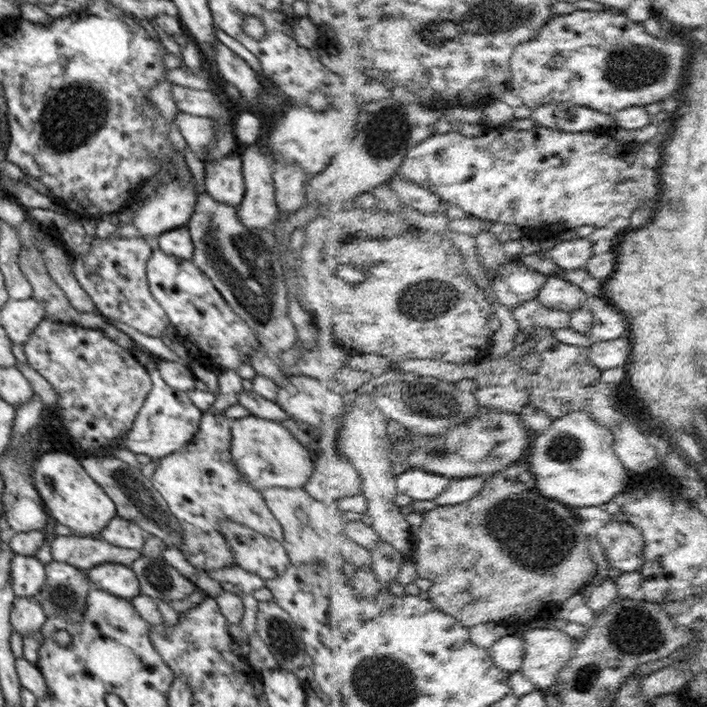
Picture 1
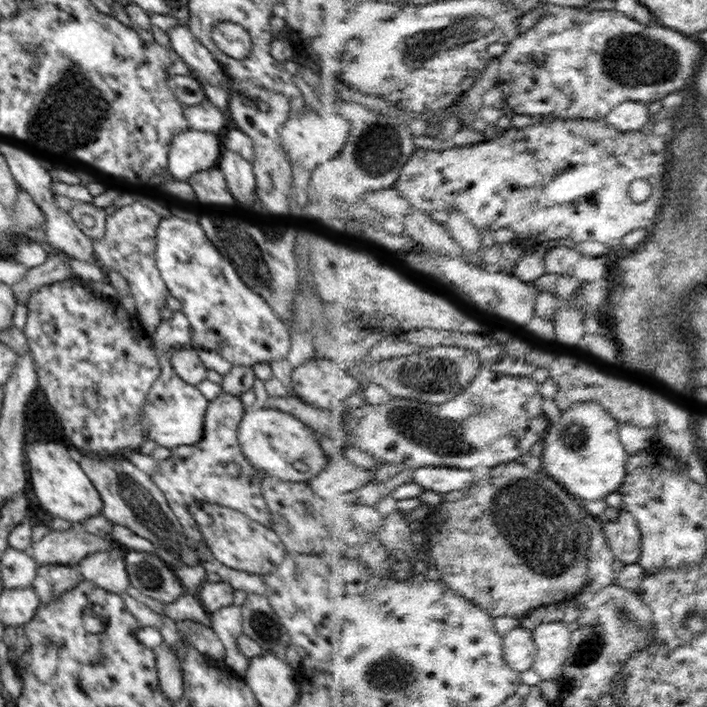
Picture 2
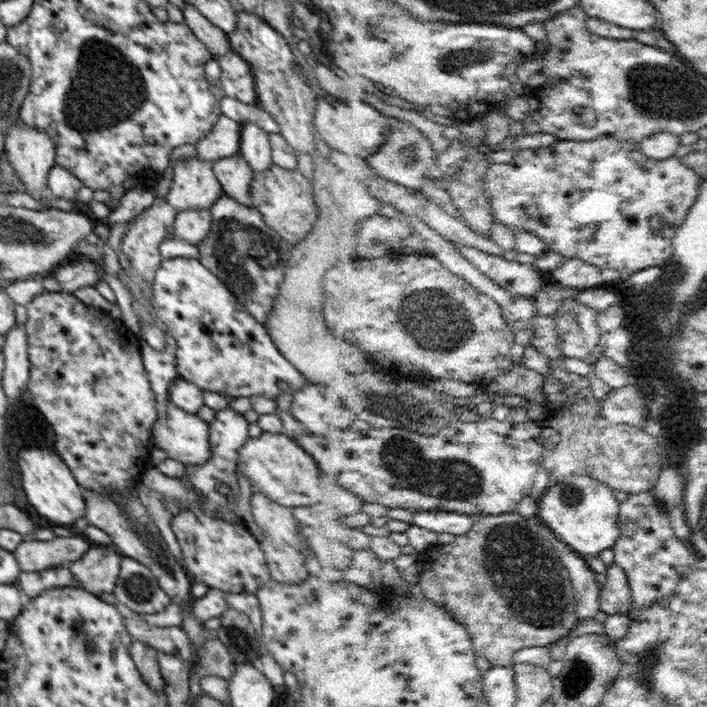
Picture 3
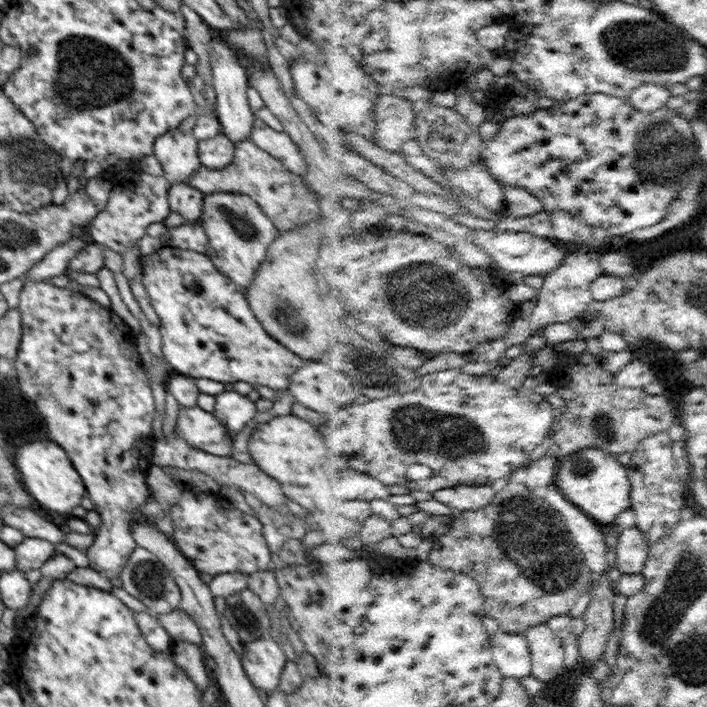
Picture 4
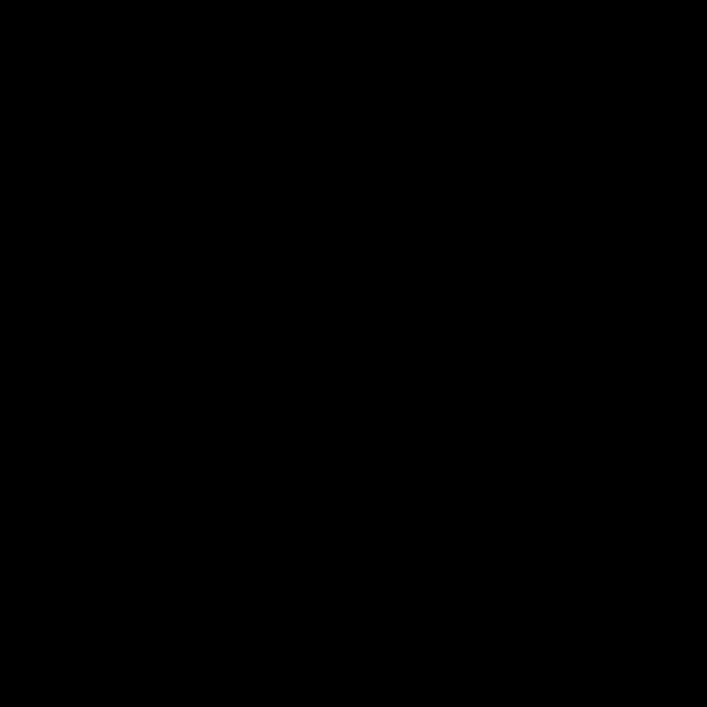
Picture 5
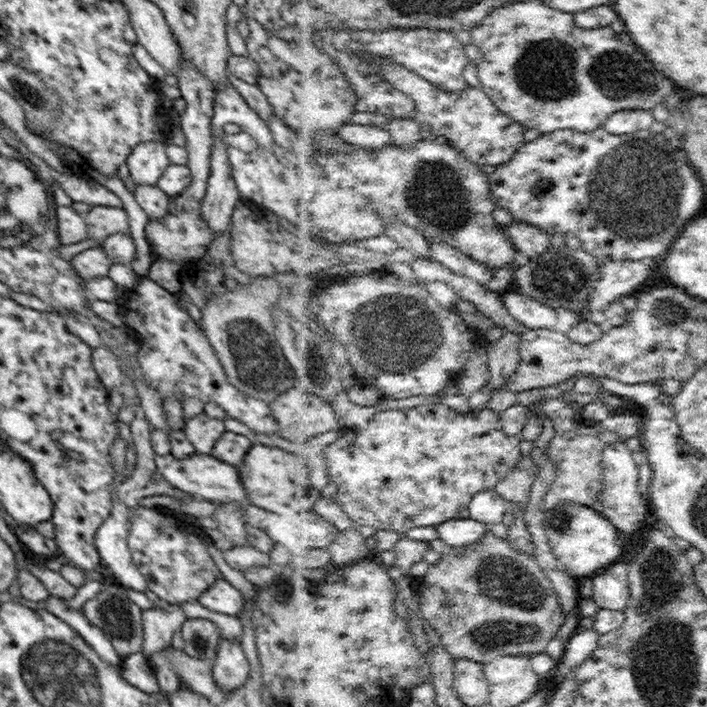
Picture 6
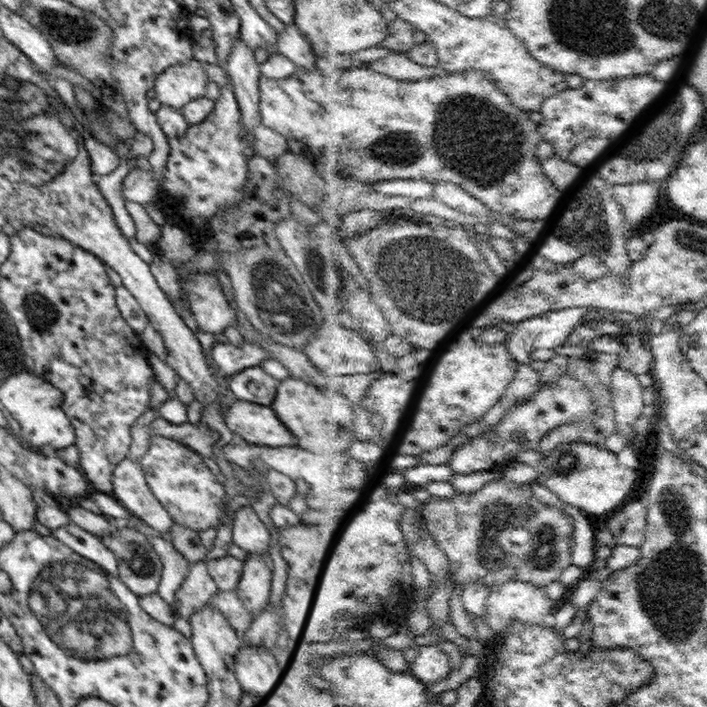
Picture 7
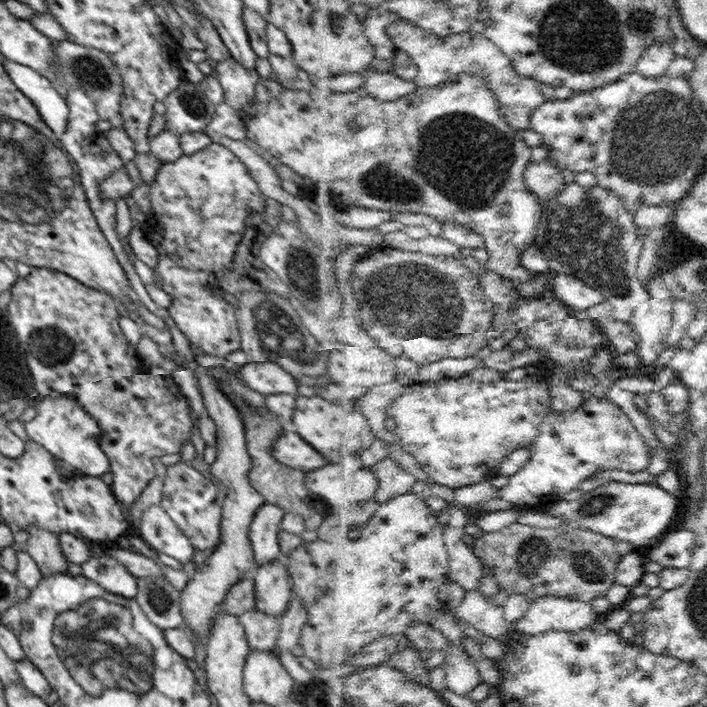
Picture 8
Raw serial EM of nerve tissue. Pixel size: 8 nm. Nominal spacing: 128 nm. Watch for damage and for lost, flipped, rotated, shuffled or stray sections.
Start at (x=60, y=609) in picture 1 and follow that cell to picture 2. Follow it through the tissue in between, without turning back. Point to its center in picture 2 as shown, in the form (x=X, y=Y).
(x=52, y=582)

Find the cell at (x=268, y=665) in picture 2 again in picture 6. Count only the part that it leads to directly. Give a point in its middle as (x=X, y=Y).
(x=231, y=666)

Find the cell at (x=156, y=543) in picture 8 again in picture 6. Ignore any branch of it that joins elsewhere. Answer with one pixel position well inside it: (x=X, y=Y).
(x=111, y=539)

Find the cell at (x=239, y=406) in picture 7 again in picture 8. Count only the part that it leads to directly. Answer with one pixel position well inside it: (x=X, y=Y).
(x=289, y=449)

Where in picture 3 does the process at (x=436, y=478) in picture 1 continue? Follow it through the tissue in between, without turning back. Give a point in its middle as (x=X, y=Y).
(x=441, y=522)

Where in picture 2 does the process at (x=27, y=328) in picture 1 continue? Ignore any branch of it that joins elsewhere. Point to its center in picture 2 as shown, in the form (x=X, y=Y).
(x=56, y=268)

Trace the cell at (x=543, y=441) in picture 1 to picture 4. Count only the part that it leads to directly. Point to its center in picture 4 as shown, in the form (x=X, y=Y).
(x=602, y=486)

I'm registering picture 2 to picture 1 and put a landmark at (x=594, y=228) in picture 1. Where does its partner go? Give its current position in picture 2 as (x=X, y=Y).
(x=583, y=242)

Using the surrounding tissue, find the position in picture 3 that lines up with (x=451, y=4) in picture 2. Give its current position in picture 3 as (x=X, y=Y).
(x=480, y=23)

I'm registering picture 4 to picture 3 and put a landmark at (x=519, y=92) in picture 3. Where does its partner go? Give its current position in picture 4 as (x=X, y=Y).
(x=498, y=61)

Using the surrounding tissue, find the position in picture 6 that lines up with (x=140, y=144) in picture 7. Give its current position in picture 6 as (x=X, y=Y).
(x=115, y=210)

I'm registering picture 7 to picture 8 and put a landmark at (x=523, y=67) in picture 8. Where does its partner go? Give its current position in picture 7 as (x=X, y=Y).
(x=541, y=52)

